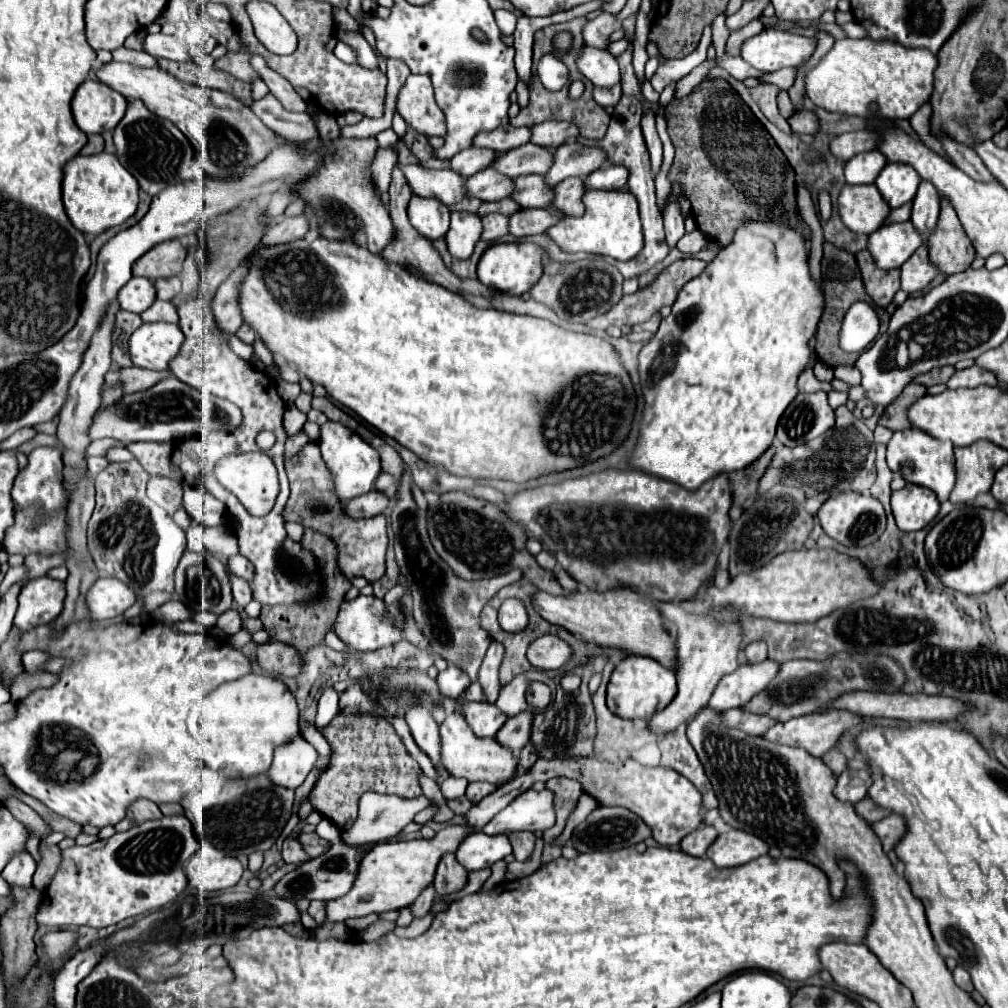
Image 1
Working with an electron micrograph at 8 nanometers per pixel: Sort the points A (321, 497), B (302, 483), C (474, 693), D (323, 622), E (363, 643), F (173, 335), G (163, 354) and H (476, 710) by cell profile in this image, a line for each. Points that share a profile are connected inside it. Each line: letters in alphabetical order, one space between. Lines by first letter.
A B
C
D
E
F G
H

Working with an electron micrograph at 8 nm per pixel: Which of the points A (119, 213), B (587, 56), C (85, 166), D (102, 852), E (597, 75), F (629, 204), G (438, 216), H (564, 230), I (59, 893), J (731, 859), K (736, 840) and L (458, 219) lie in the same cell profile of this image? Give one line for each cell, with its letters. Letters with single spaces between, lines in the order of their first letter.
A C
B E
D I
F H
G
J K
L

